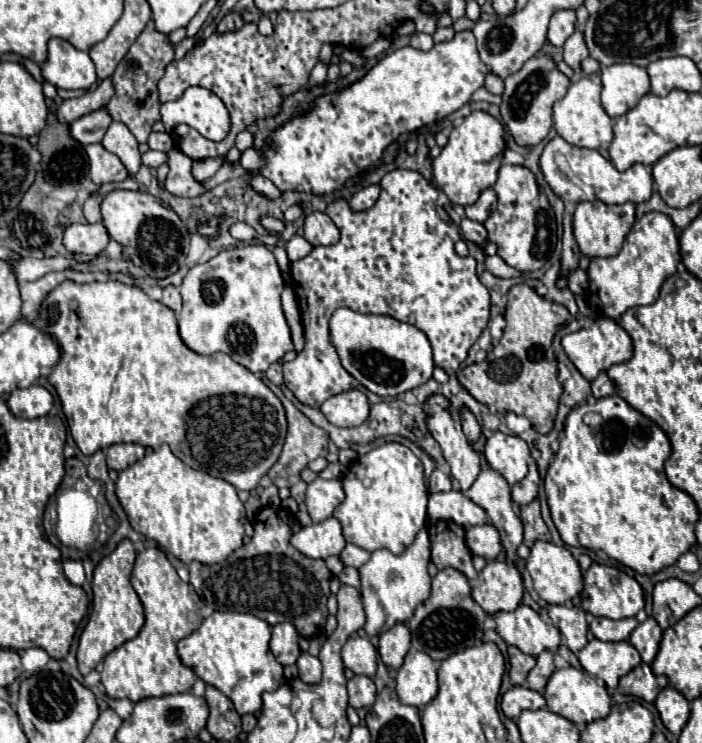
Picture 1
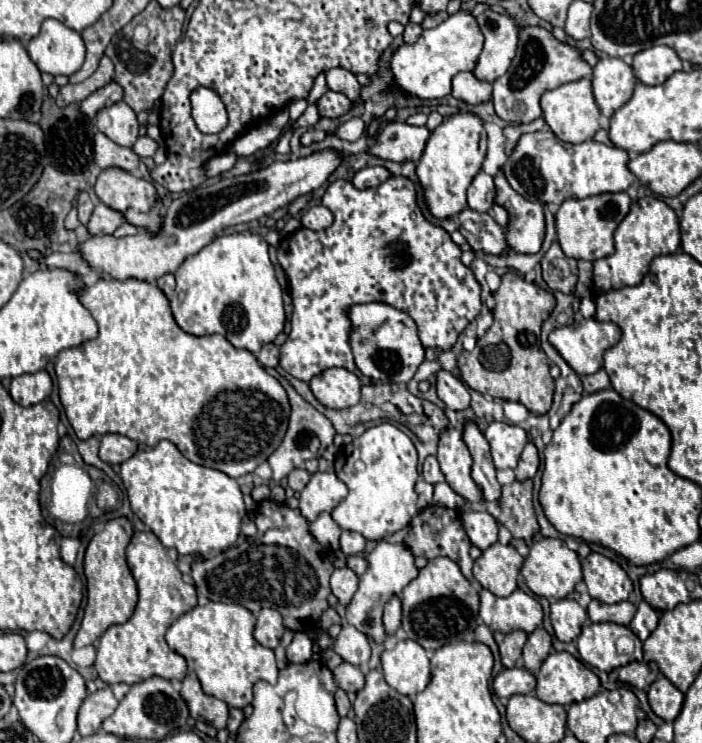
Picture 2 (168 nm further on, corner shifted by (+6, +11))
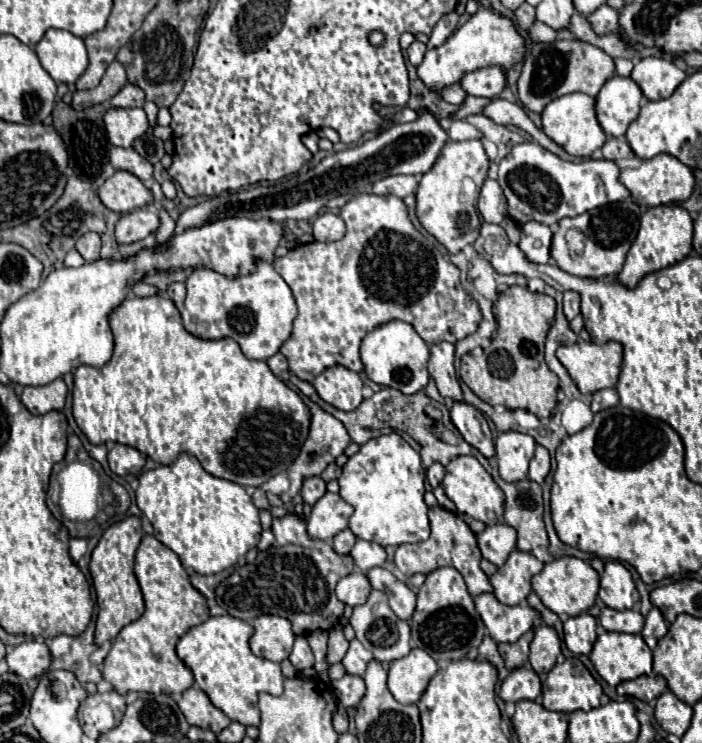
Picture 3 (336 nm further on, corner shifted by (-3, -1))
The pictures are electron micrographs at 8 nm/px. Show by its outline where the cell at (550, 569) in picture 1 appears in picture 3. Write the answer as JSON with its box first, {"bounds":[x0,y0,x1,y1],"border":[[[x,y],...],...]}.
{"bounds":[532,556,600,616],"border":[[[562,556],[562,558],[554,558],[544,564],[542,572],[538,572],[532,578],[532,588],[538,594],[538,598],[542,600],[542,604],[546,608],[550,608],[552,612],[578,616],[596,602],[598,582],[600,582],[600,576],[590,564],[586,564],[584,560],[574,558],[574,556]]]}

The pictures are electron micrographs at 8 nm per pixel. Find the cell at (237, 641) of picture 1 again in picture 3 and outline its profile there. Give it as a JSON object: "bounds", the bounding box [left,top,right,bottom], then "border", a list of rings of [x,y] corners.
{"bounds":[176,616,284,726],"border":[[[212,616],[206,622],[190,628],[180,642],[176,644],[176,654],[178,658],[192,670],[196,684],[206,692],[206,696],[210,698],[210,702],[220,708],[230,720],[236,720],[244,726],[258,726],[260,724],[260,710],[258,710],[258,694],[268,692],[274,696],[282,694],[282,682],[284,682],[284,674],[280,670],[280,664],[258,658],[252,654],[252,650],[248,648],[248,640],[252,638],[252,624],[244,622],[244,620],[236,620],[234,616]]]}

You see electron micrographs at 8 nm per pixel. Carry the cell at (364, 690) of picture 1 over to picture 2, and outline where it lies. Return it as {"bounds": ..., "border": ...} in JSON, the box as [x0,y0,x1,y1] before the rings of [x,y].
{"bounds":[333,662,363,692],"border":[[[341,662],[337,668],[333,668],[333,678],[345,692],[359,692],[359,688],[363,688],[363,672],[359,666]]]}

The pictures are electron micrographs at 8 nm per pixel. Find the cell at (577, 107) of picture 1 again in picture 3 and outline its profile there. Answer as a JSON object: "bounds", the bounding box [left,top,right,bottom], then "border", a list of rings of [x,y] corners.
{"bounds":[542,92,606,158],"border":[[[582,92],[556,98],[542,112],[542,130],[558,146],[562,146],[570,156],[588,158],[596,150],[600,150],[604,146],[604,142],[606,142],[606,132],[598,124],[594,108],[596,108],[596,100],[592,96],[584,96]]]}

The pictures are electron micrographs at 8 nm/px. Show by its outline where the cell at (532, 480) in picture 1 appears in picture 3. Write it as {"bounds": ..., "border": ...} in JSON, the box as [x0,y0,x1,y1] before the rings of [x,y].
{"bounds":[528,446,550,484],"border":[[[538,446],[536,448],[536,454],[530,462],[530,472],[528,472],[528,478],[530,480],[536,480],[538,484],[544,484],[544,478],[548,476],[550,472],[550,454],[544,446]]]}

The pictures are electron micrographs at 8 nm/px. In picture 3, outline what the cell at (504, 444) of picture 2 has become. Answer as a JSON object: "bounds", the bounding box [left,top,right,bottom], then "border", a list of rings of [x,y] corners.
{"bounds":[494,432,536,482],"border":[[[502,432],[494,444],[502,480],[516,482],[528,478],[528,464],[536,448],[534,438],[522,432]]]}

